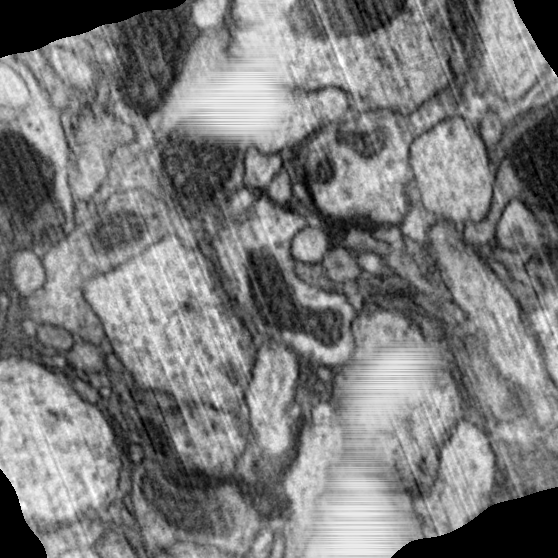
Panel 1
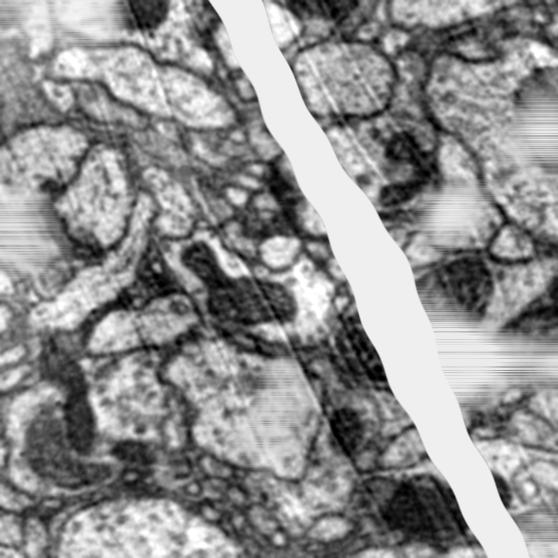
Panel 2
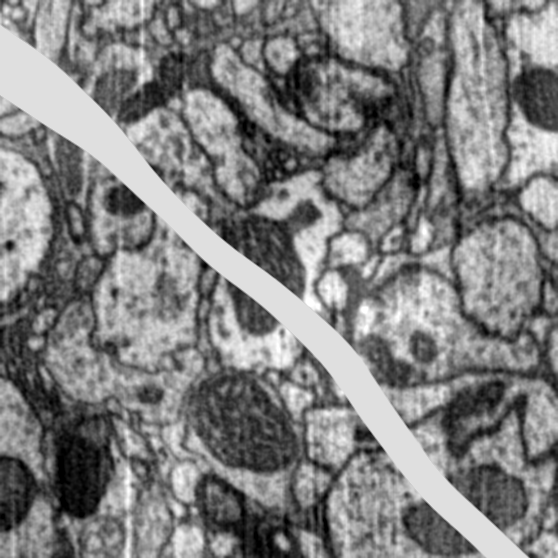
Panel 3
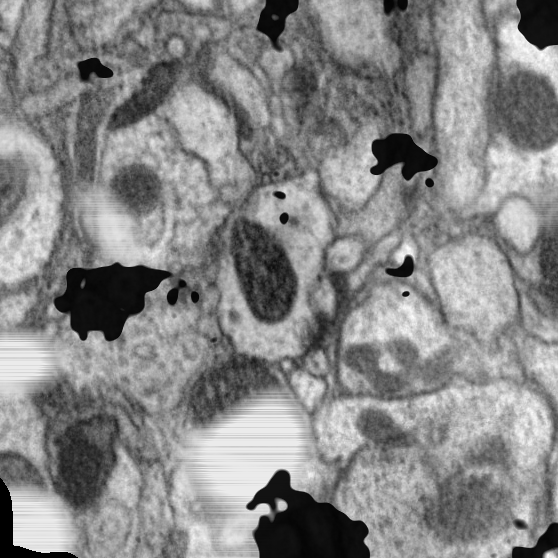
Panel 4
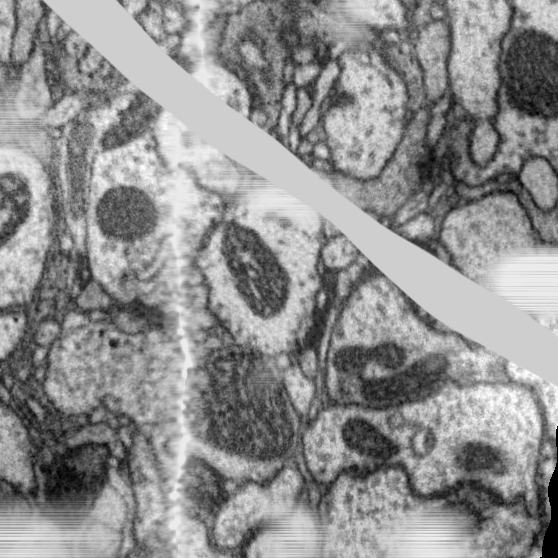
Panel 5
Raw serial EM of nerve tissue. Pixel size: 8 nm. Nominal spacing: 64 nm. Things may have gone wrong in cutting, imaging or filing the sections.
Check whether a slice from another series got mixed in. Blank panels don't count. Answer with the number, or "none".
none

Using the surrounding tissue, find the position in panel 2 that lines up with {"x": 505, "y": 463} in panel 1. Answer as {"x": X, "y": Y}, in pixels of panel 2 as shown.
{"x": 38, "y": 112}

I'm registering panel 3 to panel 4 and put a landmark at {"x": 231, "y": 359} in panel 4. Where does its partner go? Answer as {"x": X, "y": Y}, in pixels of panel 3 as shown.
{"x": 220, "y": 371}

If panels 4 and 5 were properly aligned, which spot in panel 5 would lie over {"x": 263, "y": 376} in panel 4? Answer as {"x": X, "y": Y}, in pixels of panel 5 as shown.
{"x": 259, "y": 370}

